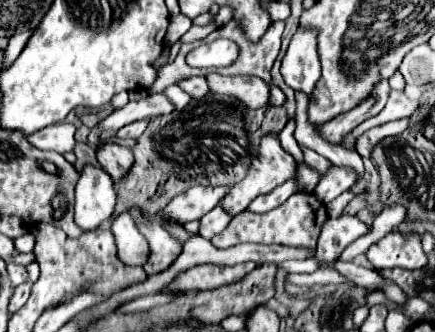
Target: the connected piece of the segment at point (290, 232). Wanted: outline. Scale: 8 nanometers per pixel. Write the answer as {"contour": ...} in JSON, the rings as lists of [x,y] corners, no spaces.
{"contour":[[[294,194],[282,206],[278,206],[266,214],[254,214],[248,210],[240,212],[238,216],[232,218],[232,222],[226,226],[226,230],[222,234],[212,238],[212,244],[216,248],[228,248],[228,246],[236,246],[240,242],[254,242],[254,244],[282,244],[282,246],[314,250],[326,220],[328,220],[328,210],[326,210],[324,202],[320,202],[314,194]]]}

